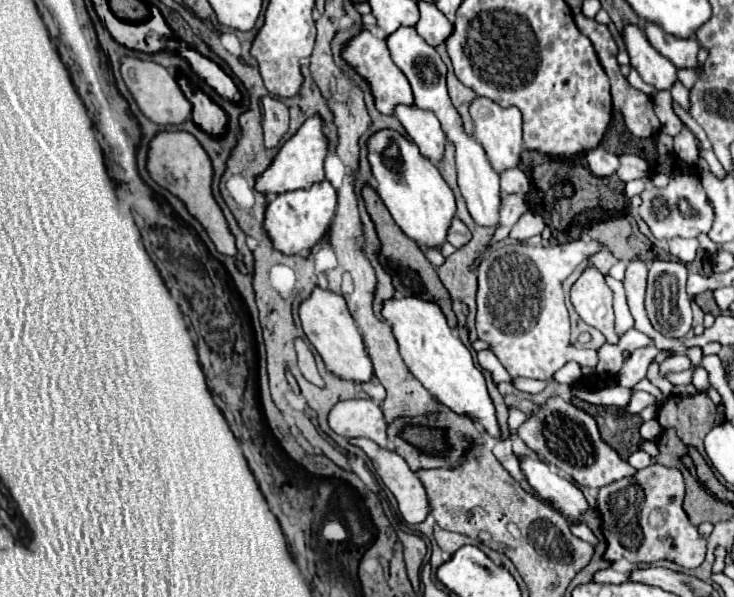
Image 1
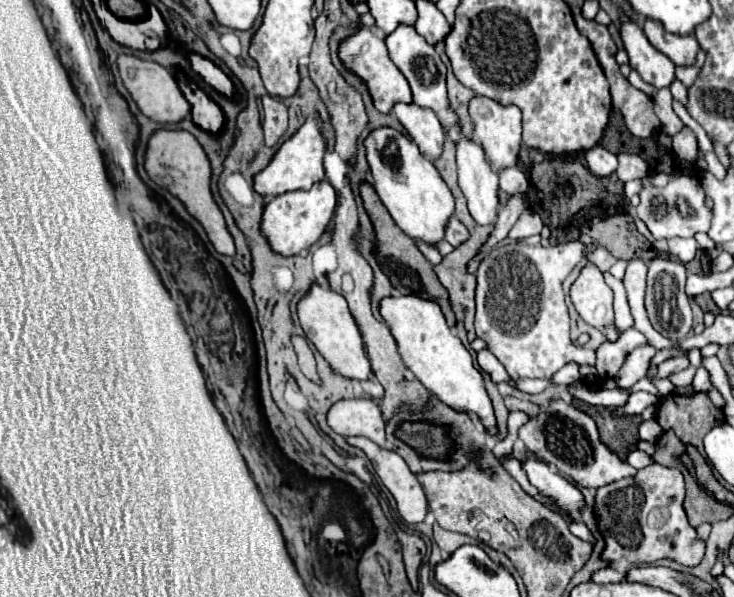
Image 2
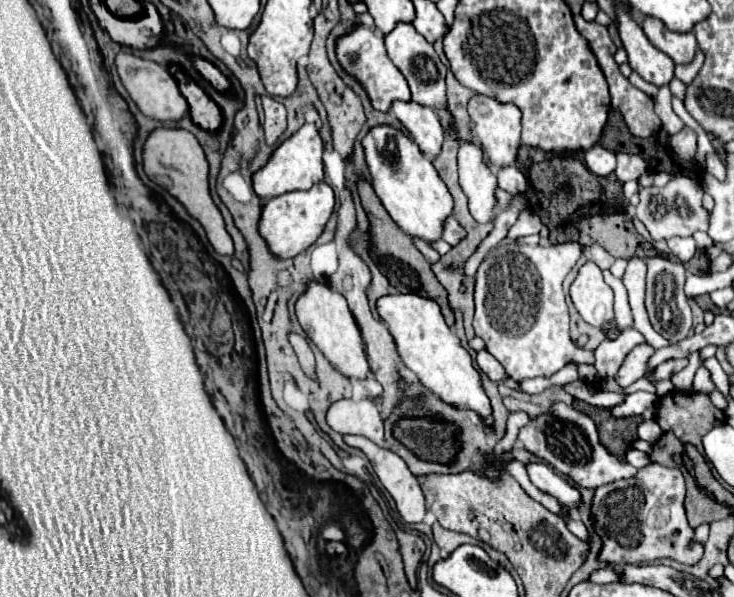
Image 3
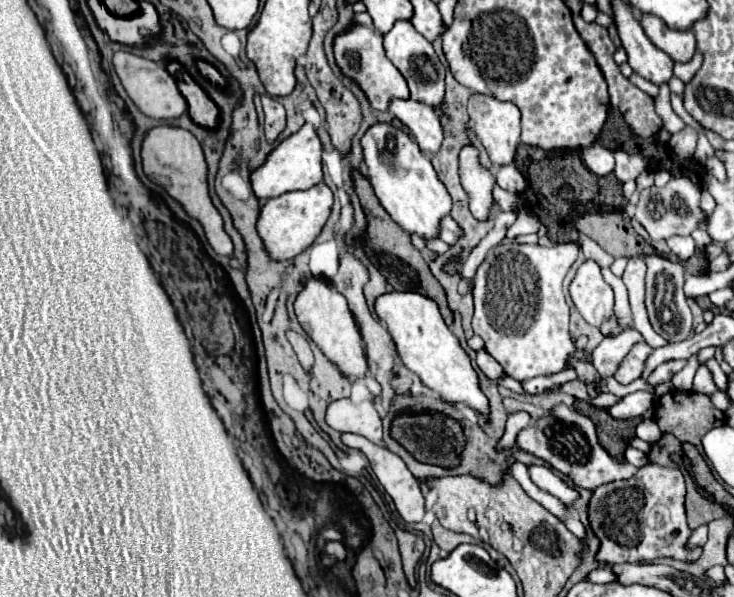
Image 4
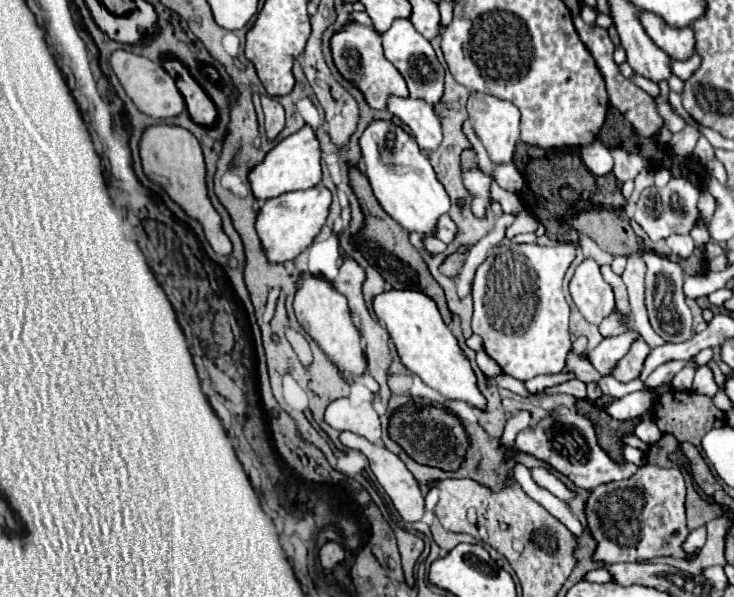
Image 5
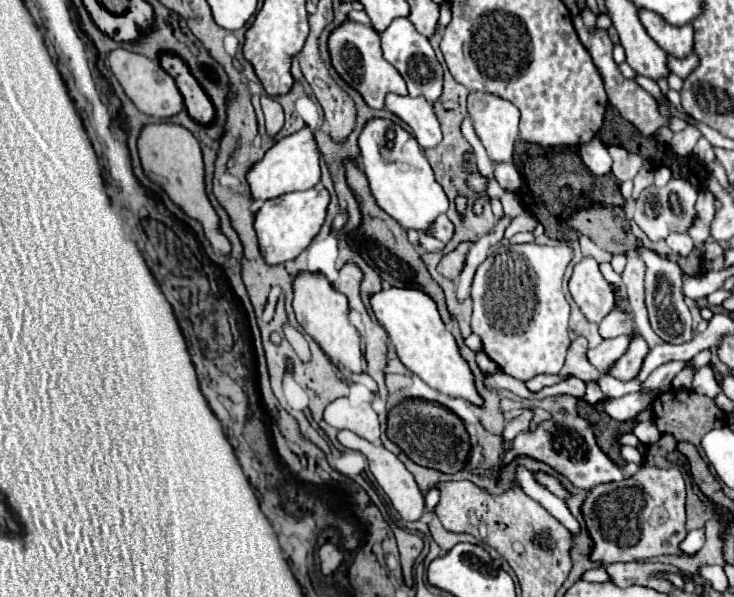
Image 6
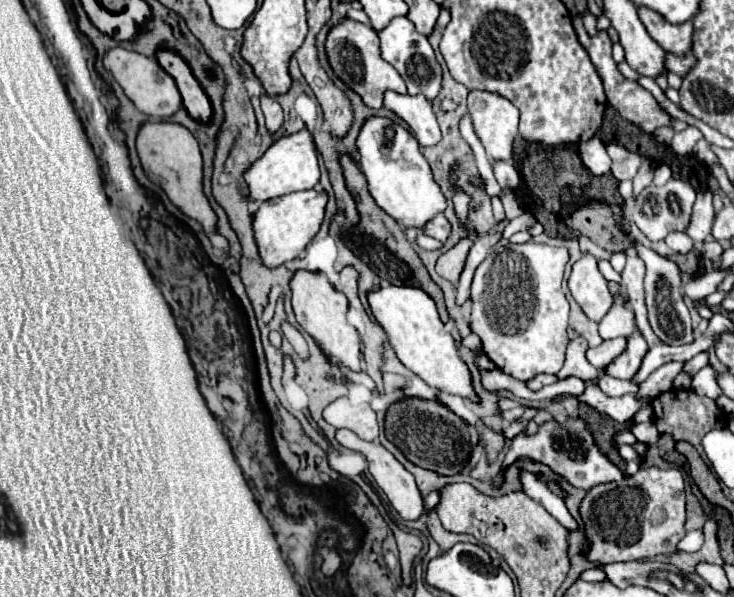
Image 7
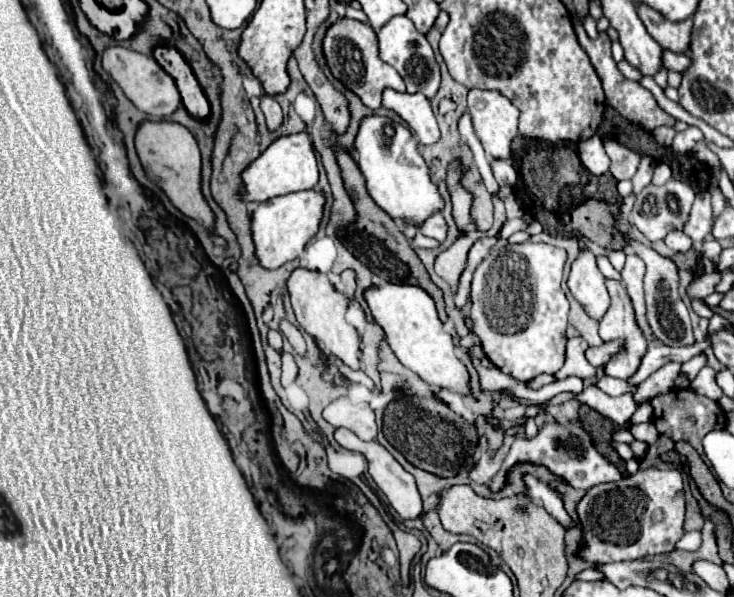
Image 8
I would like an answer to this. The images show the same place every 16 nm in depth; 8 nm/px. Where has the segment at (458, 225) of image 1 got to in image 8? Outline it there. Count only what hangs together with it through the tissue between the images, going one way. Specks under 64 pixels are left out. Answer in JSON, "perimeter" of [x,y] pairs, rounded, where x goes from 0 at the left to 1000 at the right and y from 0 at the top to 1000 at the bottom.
{"perimeter":[[[594,358],[594,362],[589,362],[589,369],[583,369],[583,375],[578,375],[578,382],[569,382],[569,389],[605,405],[608,392],[610,392],[610,375],[602,358]]]}

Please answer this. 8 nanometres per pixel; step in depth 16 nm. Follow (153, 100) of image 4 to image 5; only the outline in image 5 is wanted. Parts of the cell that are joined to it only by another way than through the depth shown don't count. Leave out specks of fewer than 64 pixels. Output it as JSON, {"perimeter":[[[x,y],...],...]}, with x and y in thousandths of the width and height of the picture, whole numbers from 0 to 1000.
{"perimeter":[[[158,84],[150,97],[150,107],[153,107],[161,134],[166,137],[172,157],[180,164],[185,181],[191,188],[196,188],[199,194],[213,198],[213,201],[229,201],[229,198],[245,194],[253,184],[251,164],[248,164],[245,151],[240,147],[237,131],[223,117],[221,107],[207,104],[207,101],[188,94],[188,90],[172,87],[172,84]]]}

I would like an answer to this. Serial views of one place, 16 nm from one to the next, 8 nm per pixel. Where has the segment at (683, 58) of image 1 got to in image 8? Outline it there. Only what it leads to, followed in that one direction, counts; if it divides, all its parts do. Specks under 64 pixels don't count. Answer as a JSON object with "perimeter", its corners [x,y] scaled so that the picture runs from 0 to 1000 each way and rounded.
{"perimeter":[[[877,7],[869,10],[866,17],[883,57],[905,84],[916,84],[921,90],[935,90],[940,84],[940,57],[943,57],[940,34],[932,34],[932,40],[916,40],[913,34],[905,34],[899,20],[888,20],[888,13],[877,13]]]}

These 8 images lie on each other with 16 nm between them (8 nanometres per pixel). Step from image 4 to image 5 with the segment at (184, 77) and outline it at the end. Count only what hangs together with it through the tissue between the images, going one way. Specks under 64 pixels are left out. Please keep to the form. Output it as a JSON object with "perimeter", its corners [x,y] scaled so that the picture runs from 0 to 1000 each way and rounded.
{"perimeter":[[[226,97],[223,104],[223,114],[232,127],[237,127],[240,141],[243,141],[243,151],[248,154],[251,168],[253,168],[253,178],[256,178],[256,191],[259,198],[272,208],[272,211],[281,211],[281,214],[289,214],[294,208],[294,198],[297,198],[297,184],[292,178],[292,171],[283,164],[283,157],[267,141],[267,134],[256,124],[256,117],[248,111],[245,101],[240,97]]]}

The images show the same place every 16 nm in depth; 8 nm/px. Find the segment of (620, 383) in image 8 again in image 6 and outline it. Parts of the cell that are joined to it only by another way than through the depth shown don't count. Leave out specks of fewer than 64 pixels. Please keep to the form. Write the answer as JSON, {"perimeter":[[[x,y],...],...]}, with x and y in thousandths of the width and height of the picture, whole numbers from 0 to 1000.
{"perimeter":[[[820,630],[820,633],[815,637],[815,647],[820,650],[820,657],[823,657],[826,663],[845,667],[845,663],[850,663],[850,660],[869,657],[872,647],[875,647],[875,640],[872,640],[872,637],[861,637],[861,640],[850,643],[850,640],[845,640],[845,637],[834,633],[834,630]]]}

